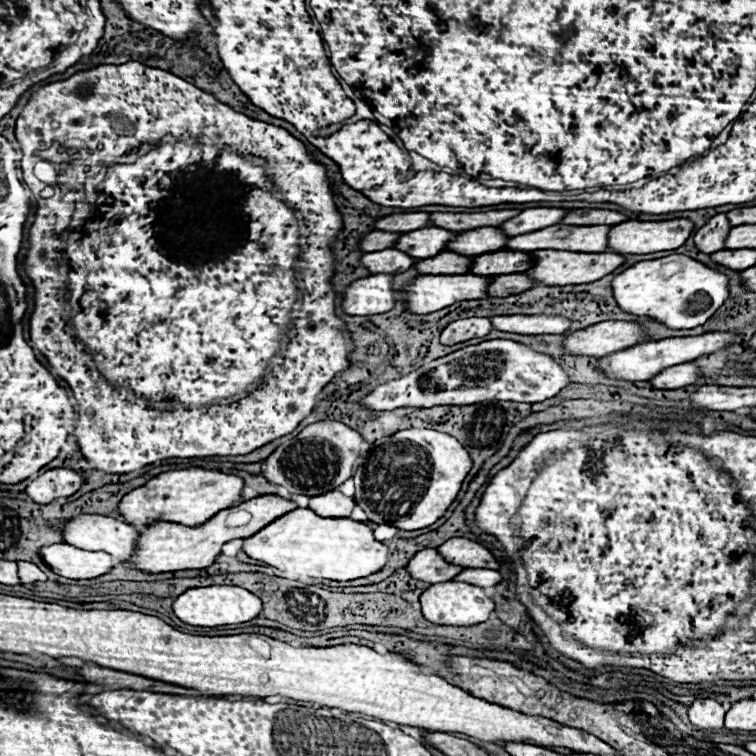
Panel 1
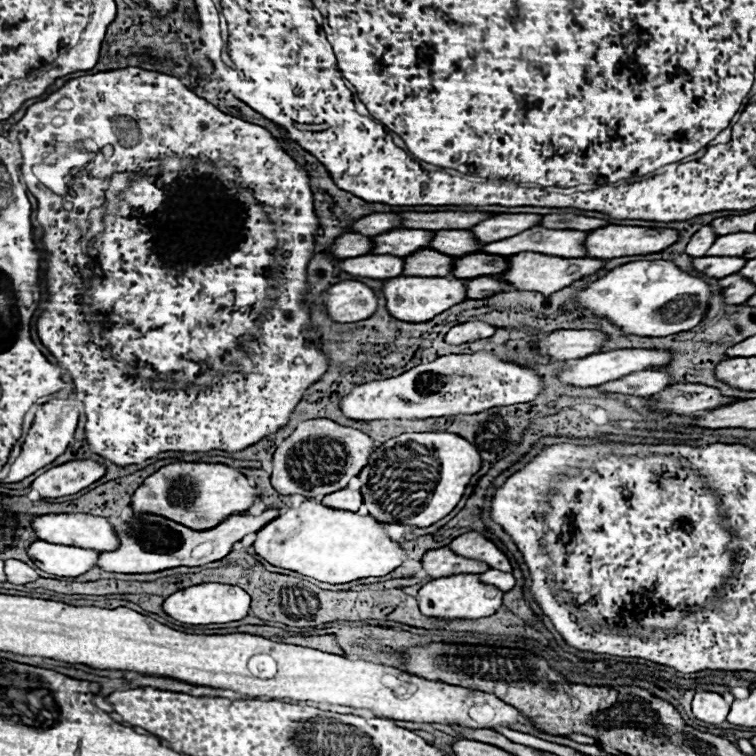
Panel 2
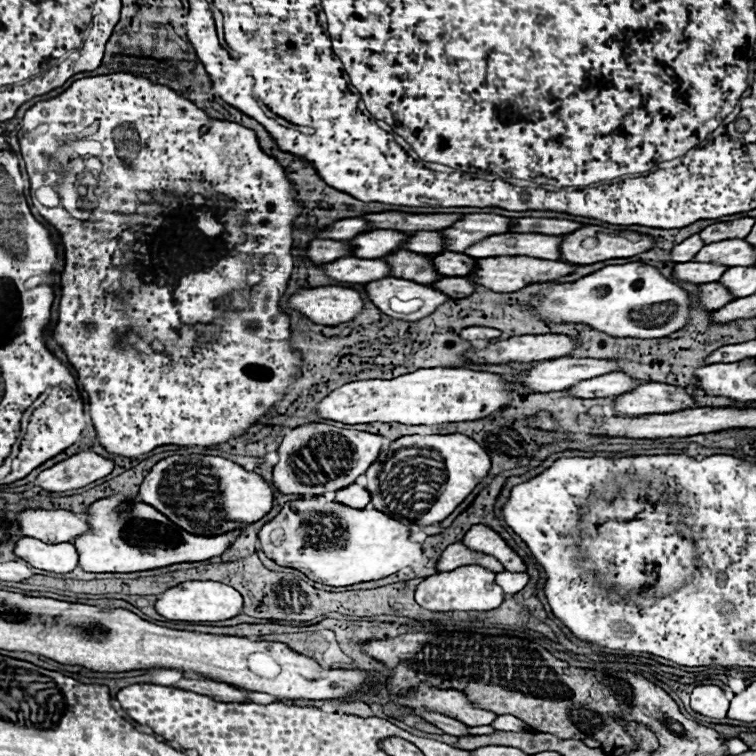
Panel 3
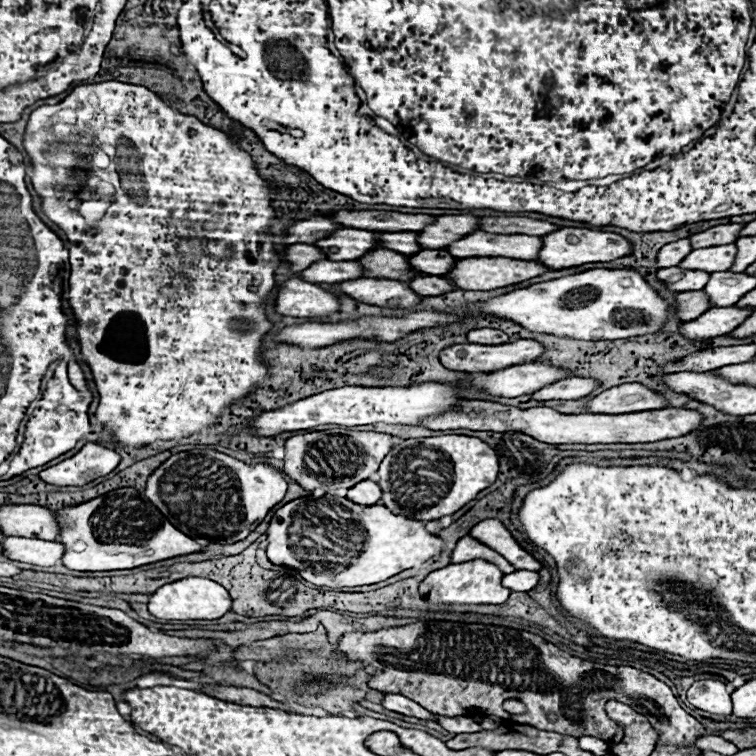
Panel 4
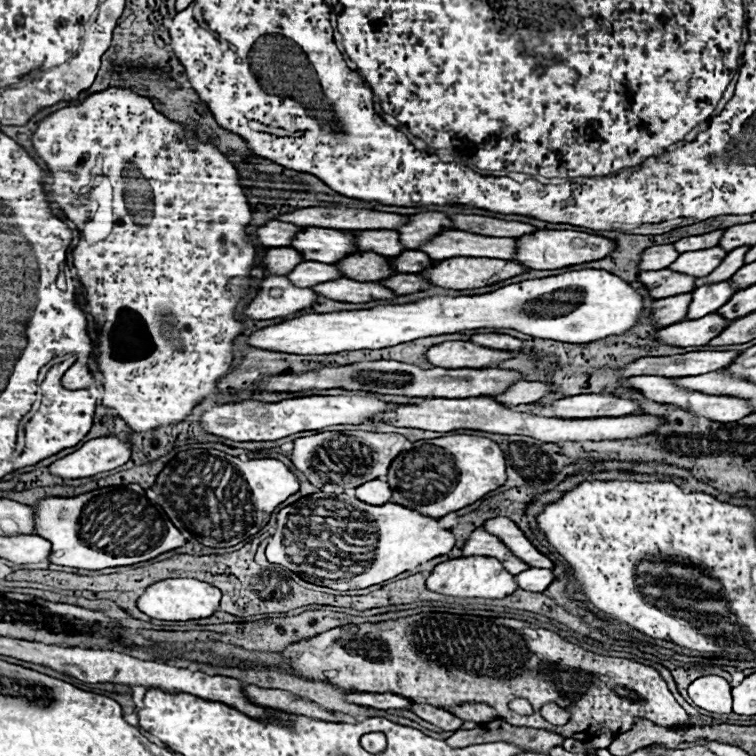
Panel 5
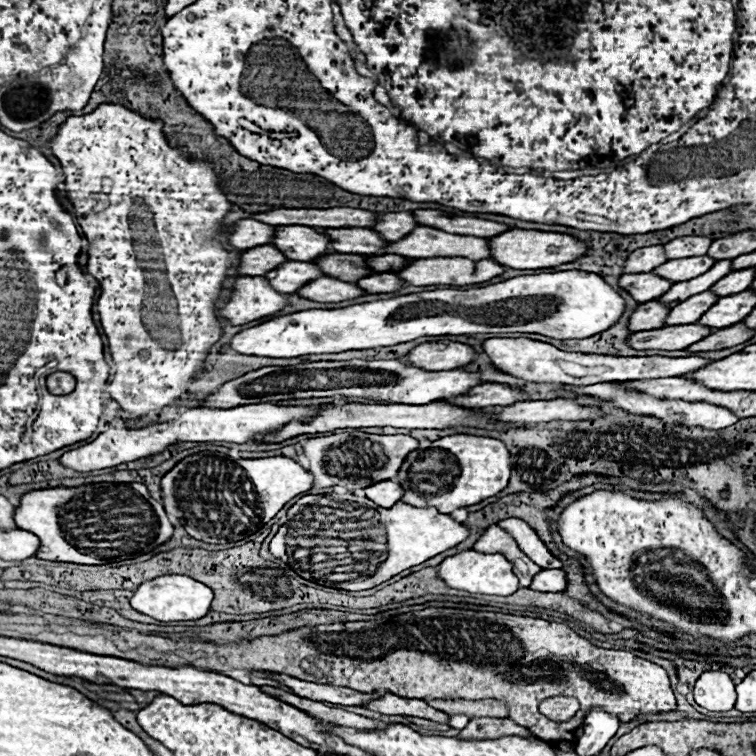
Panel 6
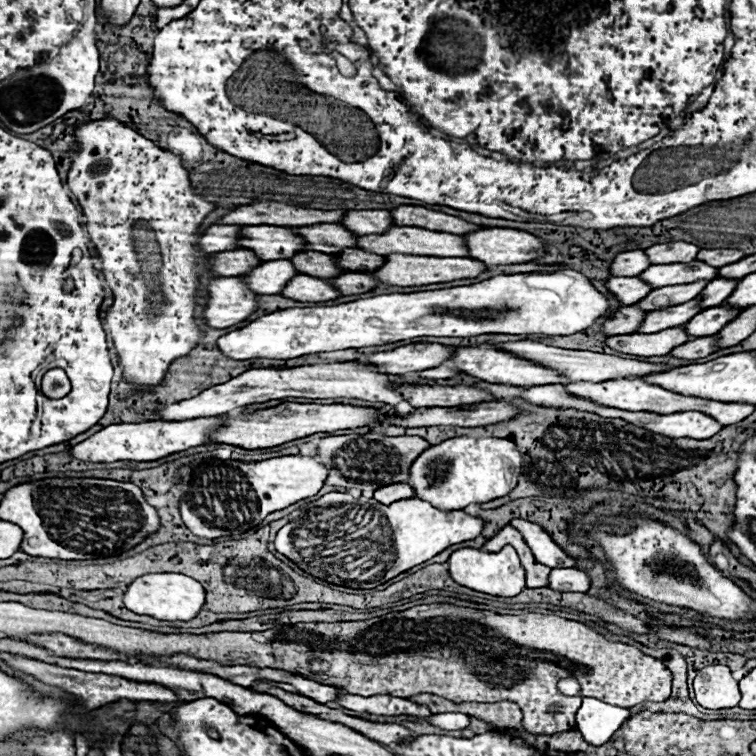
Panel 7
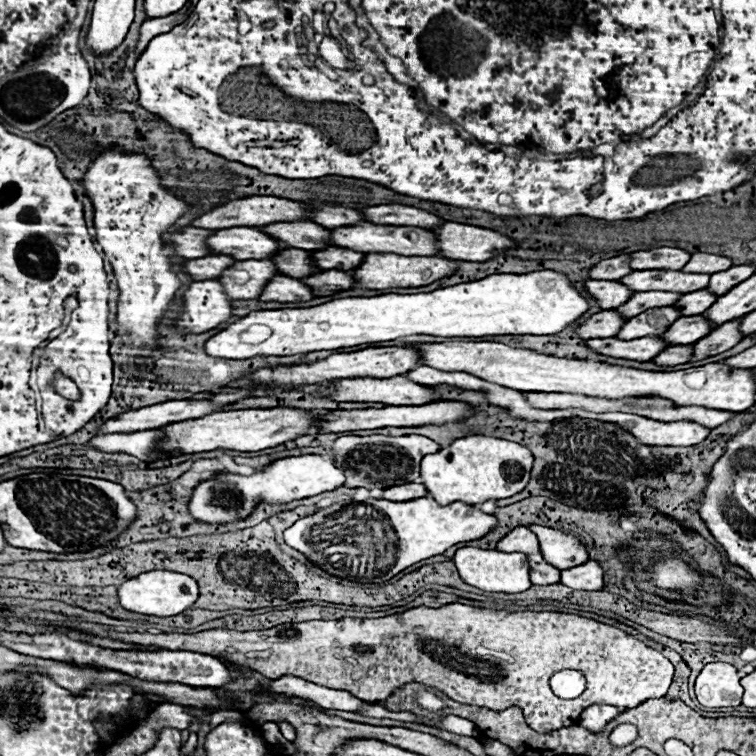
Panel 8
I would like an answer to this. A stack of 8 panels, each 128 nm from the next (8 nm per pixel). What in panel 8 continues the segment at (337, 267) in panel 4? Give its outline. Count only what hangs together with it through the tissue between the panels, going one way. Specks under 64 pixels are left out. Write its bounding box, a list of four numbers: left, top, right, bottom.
[218,260,278,300]

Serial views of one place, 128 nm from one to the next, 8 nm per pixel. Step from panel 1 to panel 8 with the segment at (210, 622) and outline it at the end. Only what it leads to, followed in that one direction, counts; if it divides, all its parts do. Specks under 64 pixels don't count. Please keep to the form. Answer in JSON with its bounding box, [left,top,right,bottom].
[118,570,198,618]

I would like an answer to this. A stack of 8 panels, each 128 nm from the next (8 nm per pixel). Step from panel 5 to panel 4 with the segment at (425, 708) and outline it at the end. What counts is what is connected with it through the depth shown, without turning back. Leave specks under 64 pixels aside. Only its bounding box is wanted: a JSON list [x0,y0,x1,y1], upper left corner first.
[438,716,482,734]

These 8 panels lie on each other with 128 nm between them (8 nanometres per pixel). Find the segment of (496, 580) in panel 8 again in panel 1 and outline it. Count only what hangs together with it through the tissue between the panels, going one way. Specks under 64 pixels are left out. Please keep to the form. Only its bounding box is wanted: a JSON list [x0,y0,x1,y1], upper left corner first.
[420,582,494,626]

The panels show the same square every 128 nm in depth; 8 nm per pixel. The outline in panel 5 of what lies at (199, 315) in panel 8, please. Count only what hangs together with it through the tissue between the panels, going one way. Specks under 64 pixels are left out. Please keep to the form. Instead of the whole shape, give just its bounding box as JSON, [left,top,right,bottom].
[244,276,318,320]

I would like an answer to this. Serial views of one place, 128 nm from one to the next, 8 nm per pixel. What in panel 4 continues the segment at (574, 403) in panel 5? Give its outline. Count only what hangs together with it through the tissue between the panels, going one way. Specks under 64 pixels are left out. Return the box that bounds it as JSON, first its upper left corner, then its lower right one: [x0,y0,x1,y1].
[586,382,666,414]

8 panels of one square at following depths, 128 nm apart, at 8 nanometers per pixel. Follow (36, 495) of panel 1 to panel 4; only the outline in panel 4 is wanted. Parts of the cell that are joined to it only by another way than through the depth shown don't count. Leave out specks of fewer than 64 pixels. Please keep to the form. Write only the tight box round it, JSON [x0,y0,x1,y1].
[40,442,120,486]

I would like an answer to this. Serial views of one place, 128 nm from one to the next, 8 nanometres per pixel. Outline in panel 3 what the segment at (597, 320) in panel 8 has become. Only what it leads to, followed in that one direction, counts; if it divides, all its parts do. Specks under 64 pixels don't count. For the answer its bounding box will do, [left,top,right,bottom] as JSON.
[698,282,734,310]

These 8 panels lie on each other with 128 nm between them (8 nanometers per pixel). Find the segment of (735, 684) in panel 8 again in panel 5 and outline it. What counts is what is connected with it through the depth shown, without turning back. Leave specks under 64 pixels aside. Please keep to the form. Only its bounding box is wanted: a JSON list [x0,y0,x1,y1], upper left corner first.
[688,676,732,714]

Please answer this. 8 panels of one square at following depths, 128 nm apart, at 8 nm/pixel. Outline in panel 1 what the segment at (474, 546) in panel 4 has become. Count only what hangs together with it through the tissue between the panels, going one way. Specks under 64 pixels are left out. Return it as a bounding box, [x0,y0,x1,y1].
[406,548,462,584]

